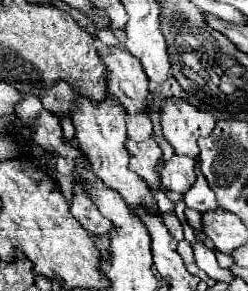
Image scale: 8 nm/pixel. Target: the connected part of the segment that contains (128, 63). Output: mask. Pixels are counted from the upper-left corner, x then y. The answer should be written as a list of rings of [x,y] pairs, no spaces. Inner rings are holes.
[[[109,45],[99,57],[105,65],[107,91],[111,97],[115,97],[131,115],[145,111],[149,79],[143,73],[141,61],[135,59],[125,45]]]

